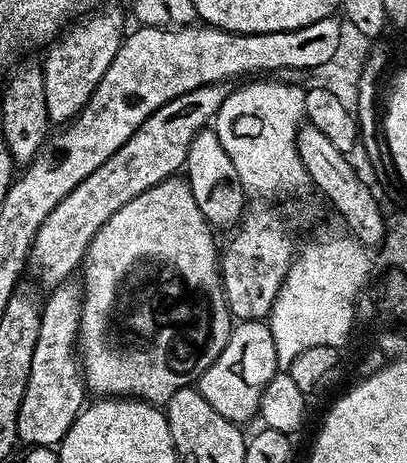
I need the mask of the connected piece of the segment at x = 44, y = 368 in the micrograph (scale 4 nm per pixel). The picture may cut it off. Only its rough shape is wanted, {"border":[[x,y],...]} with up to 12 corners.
{"border":[[83,290],[44,299],[18,439],[56,447],[87,402]]}

